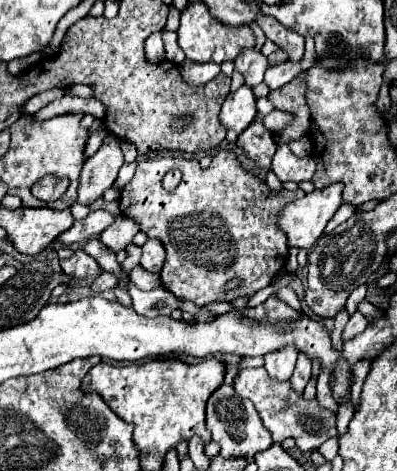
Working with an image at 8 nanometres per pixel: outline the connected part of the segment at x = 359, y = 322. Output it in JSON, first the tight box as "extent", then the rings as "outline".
{"extent":[341,311,367,341],"outline":[[[355,311],[355,313],[351,315],[351,319],[349,319],[349,323],[345,325],[341,339],[343,339],[343,341],[349,341],[349,339],[353,339],[353,335],[357,337],[359,333],[363,333],[365,325],[367,325],[367,319],[365,319],[359,311]]]}

